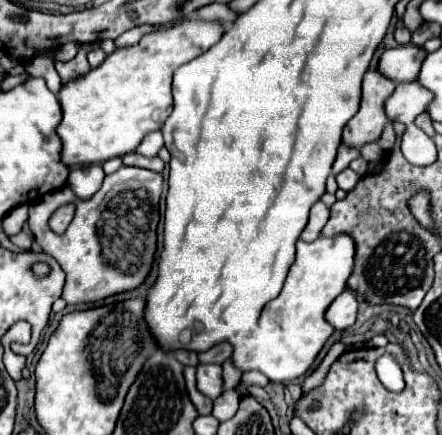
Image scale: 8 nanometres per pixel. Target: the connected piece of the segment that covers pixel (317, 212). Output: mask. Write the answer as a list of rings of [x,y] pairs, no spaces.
[[[321,200],[315,202],[313,208],[311,208],[309,222],[307,222],[307,226],[305,226],[303,234],[301,234],[301,240],[305,240],[305,242],[317,240],[319,234],[321,234],[321,230],[323,230],[323,226],[327,224],[327,220],[329,220],[329,208]]]

